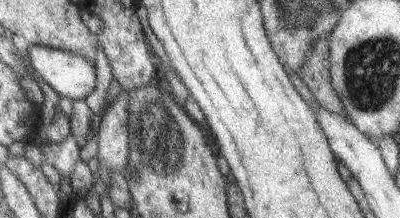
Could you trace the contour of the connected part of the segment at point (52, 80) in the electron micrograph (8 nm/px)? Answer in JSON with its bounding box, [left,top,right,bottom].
[27,45,96,101]

